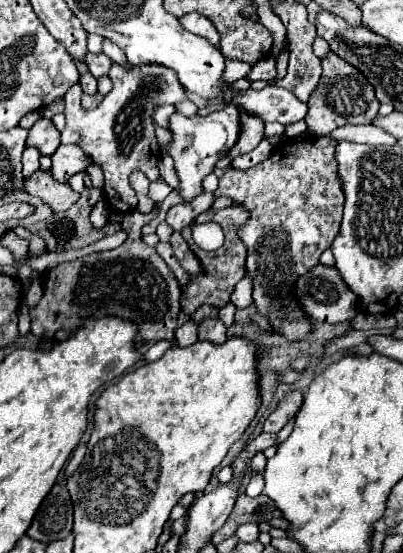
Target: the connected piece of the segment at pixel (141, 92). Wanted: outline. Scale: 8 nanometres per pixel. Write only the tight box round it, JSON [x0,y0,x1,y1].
[61,63,187,213]

